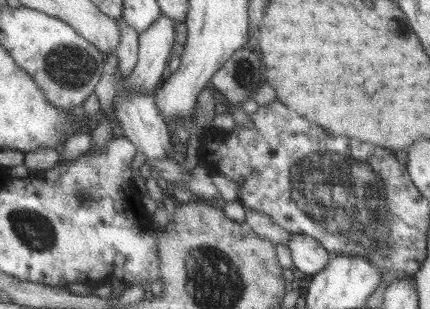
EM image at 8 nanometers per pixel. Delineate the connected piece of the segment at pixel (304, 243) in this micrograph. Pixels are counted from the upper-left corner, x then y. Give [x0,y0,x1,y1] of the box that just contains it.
[289,234,333,275]

